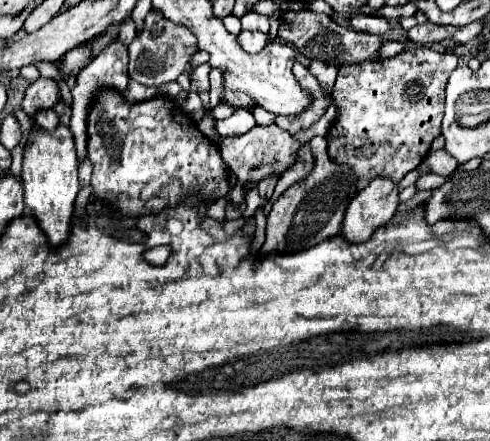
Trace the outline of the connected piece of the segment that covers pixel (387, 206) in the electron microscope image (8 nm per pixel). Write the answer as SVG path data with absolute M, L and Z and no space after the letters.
M373 179L349 203L341 223L341 235L347 243L357 245L371 237L371 233L389 223L399 205L397 183L391 179Z

